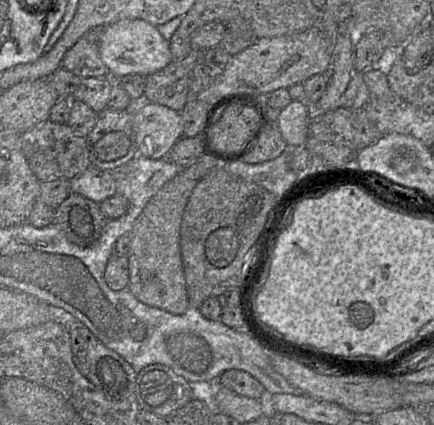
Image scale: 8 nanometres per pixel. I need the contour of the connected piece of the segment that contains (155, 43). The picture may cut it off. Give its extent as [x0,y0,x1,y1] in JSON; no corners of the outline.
[100,19,173,78]

